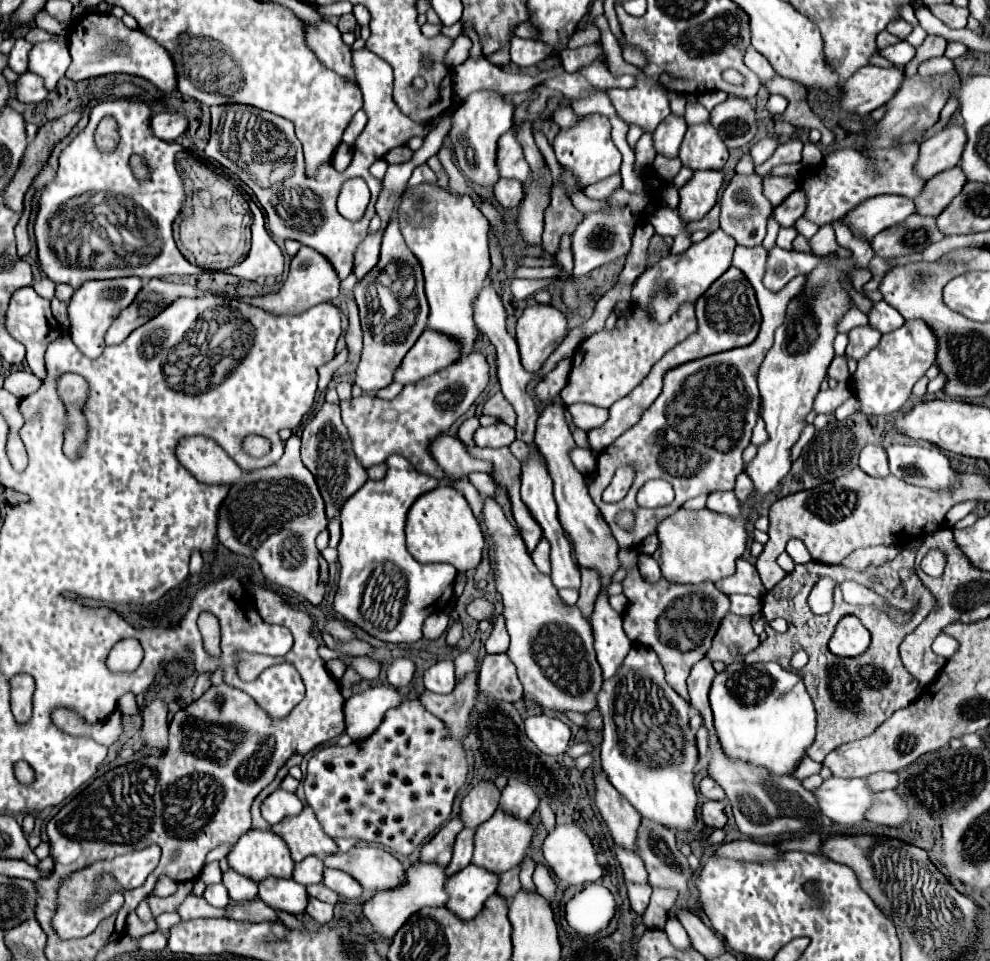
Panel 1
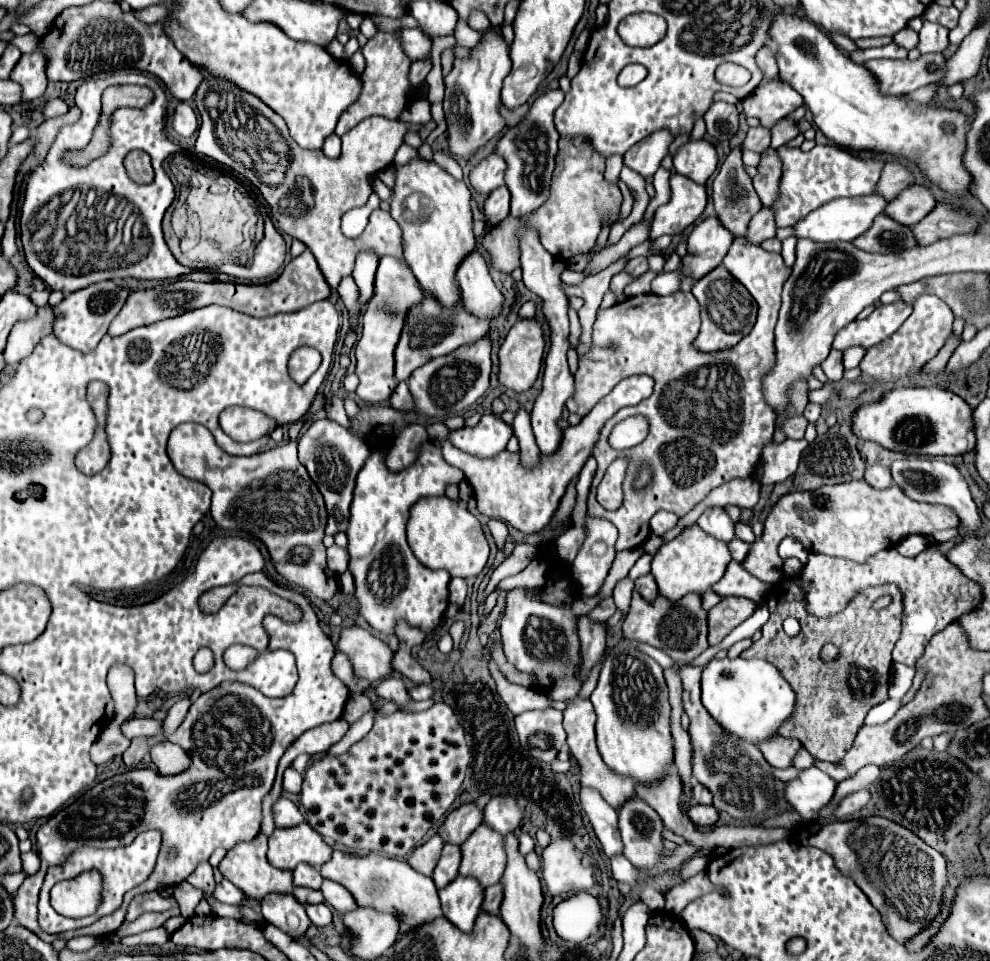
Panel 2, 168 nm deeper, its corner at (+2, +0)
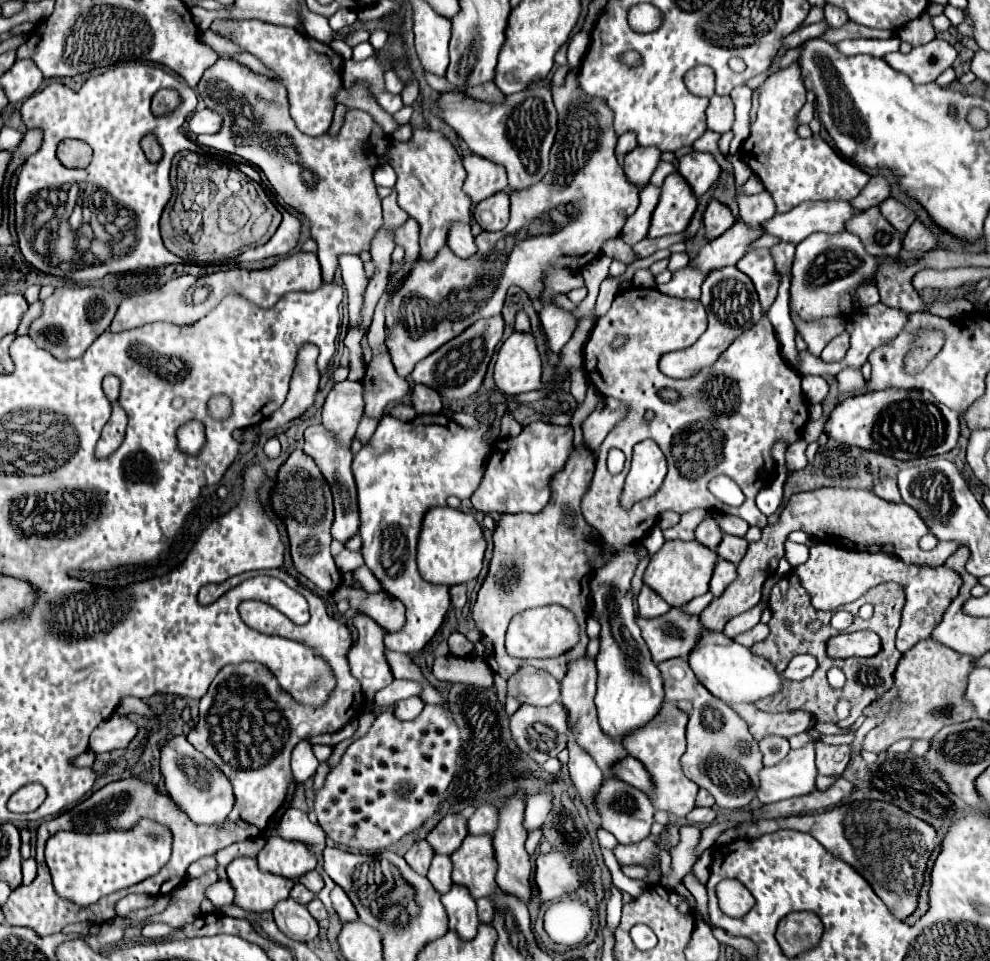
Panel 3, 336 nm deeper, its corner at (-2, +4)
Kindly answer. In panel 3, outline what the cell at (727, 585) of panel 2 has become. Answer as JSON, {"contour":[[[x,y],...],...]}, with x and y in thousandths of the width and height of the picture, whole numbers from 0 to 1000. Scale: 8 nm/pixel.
{"contour":[[[726,581],[724,589],[722,589],[722,595],[720,595],[720,604],[718,604],[718,610],[716,614],[720,616],[720,620],[728,620],[732,616],[732,612],[736,608],[740,608],[744,604],[744,589],[736,583],[730,583]]]}

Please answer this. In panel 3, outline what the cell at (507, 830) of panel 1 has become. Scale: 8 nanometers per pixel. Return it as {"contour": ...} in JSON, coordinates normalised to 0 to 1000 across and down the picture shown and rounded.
{"contour":[[[472,870],[468,878],[458,887],[458,918],[474,924],[478,934],[496,932],[502,926],[500,920],[500,882],[496,870]]]}

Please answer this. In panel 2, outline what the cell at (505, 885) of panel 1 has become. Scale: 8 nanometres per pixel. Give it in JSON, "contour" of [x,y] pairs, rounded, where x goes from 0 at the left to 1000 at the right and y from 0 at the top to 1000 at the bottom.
{"contour":[[[500,920],[500,922],[496,922],[496,924],[492,924],[492,926],[490,926],[490,934],[488,934],[486,947],[488,947],[488,949],[494,949],[494,951],[504,953],[504,943],[506,943],[506,937],[508,937],[508,930],[506,930],[506,920]]]}

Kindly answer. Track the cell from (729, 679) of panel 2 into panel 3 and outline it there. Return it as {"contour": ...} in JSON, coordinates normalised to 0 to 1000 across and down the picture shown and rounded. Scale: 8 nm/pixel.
{"contour":[[[710,658],[710,664],[696,681],[696,691],[706,706],[706,710],[726,728],[730,728],[736,735],[755,730],[763,733],[765,728],[779,726],[789,720],[791,716],[791,701],[783,697],[783,693],[777,687],[771,687],[769,683],[759,681],[757,674],[744,670],[742,666],[734,664],[730,658]]]}

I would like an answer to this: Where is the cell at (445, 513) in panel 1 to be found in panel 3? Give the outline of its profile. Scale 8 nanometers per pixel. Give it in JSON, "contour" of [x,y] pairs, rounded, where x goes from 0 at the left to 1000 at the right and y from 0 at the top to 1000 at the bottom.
{"contour":[[[439,527],[429,535],[421,564],[421,589],[431,606],[460,610],[482,601],[488,591],[490,572],[492,562],[478,535],[470,535],[456,527]]]}

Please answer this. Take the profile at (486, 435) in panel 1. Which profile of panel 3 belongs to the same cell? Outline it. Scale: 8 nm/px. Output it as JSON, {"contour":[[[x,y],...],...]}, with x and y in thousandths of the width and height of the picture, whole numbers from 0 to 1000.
{"contour":[[[427,431],[417,435],[417,439],[405,439],[399,433],[387,433],[371,464],[367,464],[357,477],[357,493],[363,512],[363,537],[365,537],[363,556],[367,560],[365,576],[369,581],[369,589],[379,597],[379,601],[385,606],[385,612],[391,618],[399,620],[409,629],[411,633],[409,660],[413,660],[415,664],[425,664],[425,668],[391,670],[391,674],[395,676],[409,681],[423,678],[437,664],[437,660],[443,656],[443,651],[449,645],[449,639],[456,631],[454,610],[435,608],[427,604],[427,599],[423,597],[419,583],[421,558],[425,552],[425,541],[433,529],[449,527],[454,516],[462,516],[466,520],[476,518],[476,514],[482,510],[488,495],[488,483],[496,468],[496,460],[492,458],[496,450],[498,450],[498,439],[492,435],[486,435],[482,445],[468,445],[447,431]]]}

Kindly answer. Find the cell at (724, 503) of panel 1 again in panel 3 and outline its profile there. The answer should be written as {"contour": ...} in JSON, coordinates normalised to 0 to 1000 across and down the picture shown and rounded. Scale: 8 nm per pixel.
{"contour":[[[714,537],[714,539],[702,549],[702,562],[706,562],[708,566],[712,566],[712,568],[718,570],[718,572],[722,572],[722,570],[726,568],[728,560],[730,560],[730,552],[728,552],[728,547],[722,543],[722,539],[718,539],[718,537]]]}

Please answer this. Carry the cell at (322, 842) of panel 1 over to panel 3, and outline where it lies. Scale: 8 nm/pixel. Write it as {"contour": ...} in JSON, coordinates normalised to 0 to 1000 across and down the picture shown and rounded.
{"contour":[[[284,870],[270,872],[268,882],[260,891],[260,897],[264,905],[296,916],[320,903],[320,891],[308,878],[298,874],[292,876]]]}

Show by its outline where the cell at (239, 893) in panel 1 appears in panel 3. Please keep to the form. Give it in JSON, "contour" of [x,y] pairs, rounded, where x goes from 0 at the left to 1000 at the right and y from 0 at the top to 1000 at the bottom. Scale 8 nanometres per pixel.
{"contour":[[[219,916],[215,922],[209,924],[209,934],[217,941],[217,943],[225,943],[225,941],[233,941],[237,926],[233,924],[231,916]]]}

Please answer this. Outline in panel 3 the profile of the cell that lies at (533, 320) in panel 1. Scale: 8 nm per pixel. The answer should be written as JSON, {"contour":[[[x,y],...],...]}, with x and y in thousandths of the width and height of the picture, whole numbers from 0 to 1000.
{"contour":[[[518,345],[504,362],[500,400],[510,410],[528,410],[548,404],[546,368],[536,345]]]}

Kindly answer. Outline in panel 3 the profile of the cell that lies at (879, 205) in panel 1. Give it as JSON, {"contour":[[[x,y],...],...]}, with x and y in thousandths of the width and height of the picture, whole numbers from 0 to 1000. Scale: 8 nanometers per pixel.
{"contour":[[[856,208],[837,210],[813,210],[793,223],[783,223],[771,233],[775,243],[789,248],[791,252],[807,254],[821,241],[847,243],[854,241],[856,229],[860,229],[868,219]]]}

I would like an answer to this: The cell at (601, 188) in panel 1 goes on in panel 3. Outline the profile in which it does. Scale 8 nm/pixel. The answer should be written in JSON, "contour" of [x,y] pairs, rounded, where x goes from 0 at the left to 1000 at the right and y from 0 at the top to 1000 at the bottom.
{"contour":[[[633,137],[633,139],[629,139],[629,142],[625,144],[625,148],[623,148],[623,154],[621,154],[621,158],[623,158],[623,162],[629,162],[629,160],[637,158],[637,156],[639,156],[641,152],[643,152],[643,146],[641,146],[641,139]]]}

